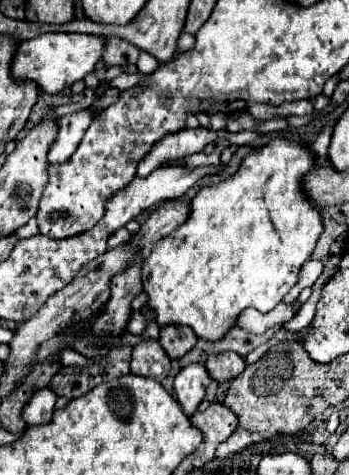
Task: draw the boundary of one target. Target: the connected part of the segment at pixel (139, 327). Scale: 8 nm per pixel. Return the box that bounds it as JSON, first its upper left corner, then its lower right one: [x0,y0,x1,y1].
[128,311,148,335]

